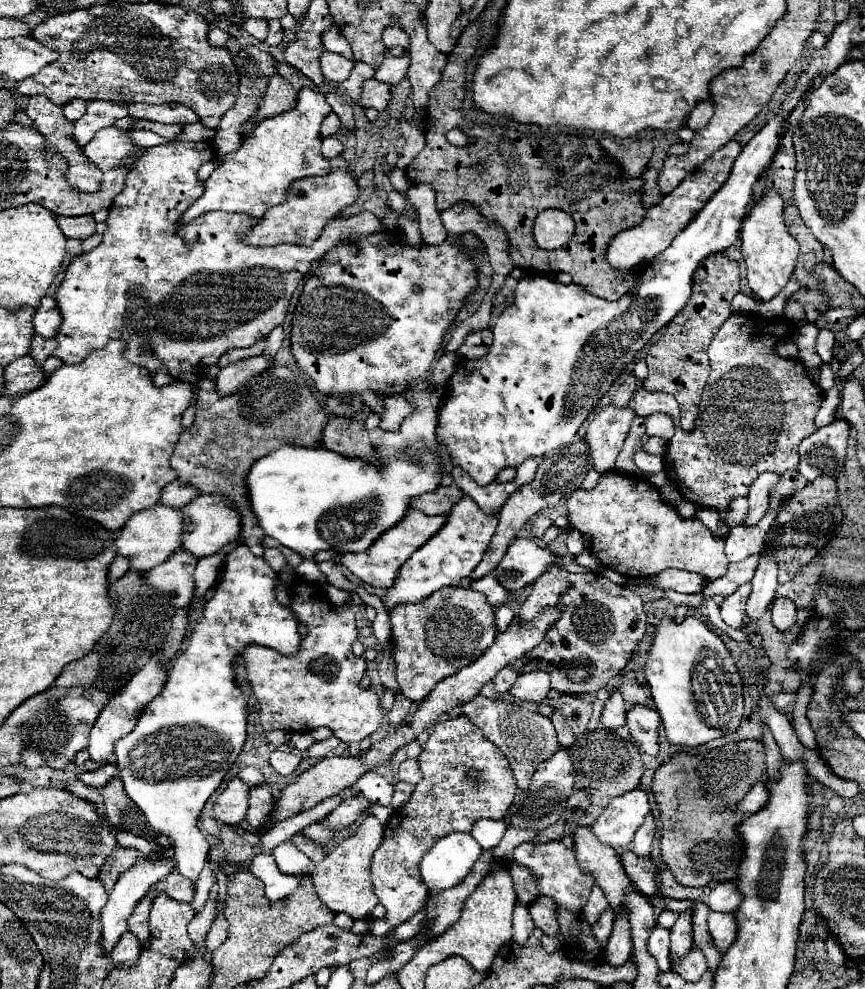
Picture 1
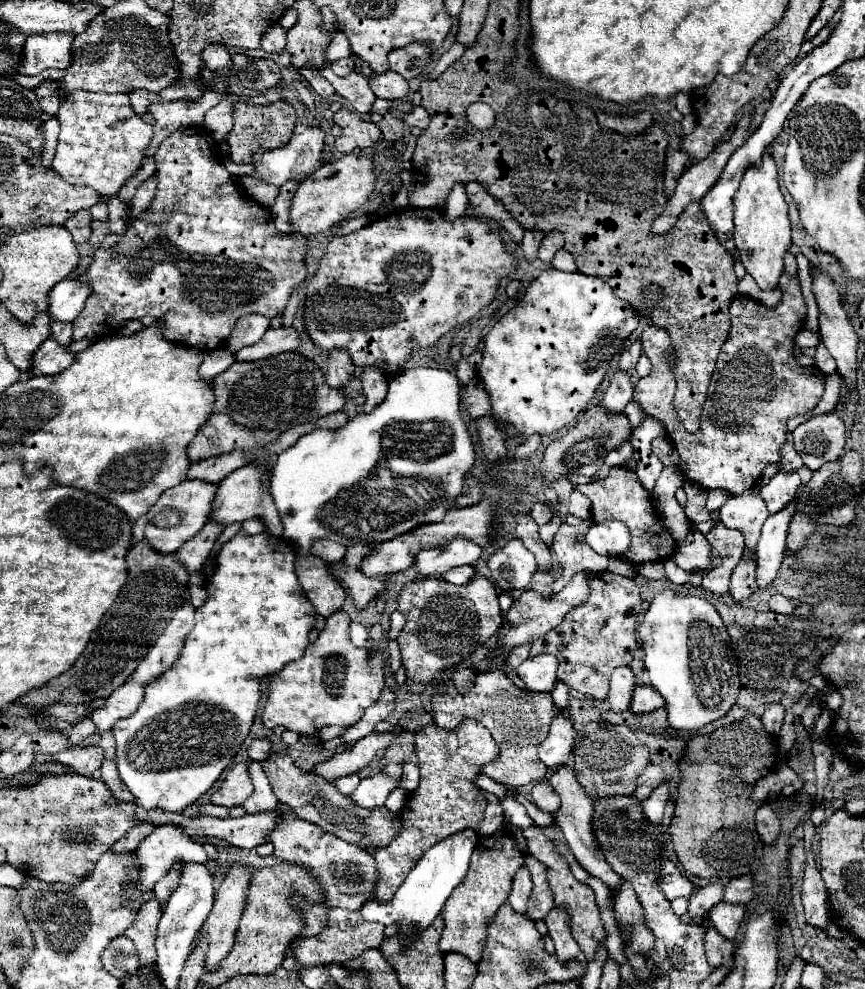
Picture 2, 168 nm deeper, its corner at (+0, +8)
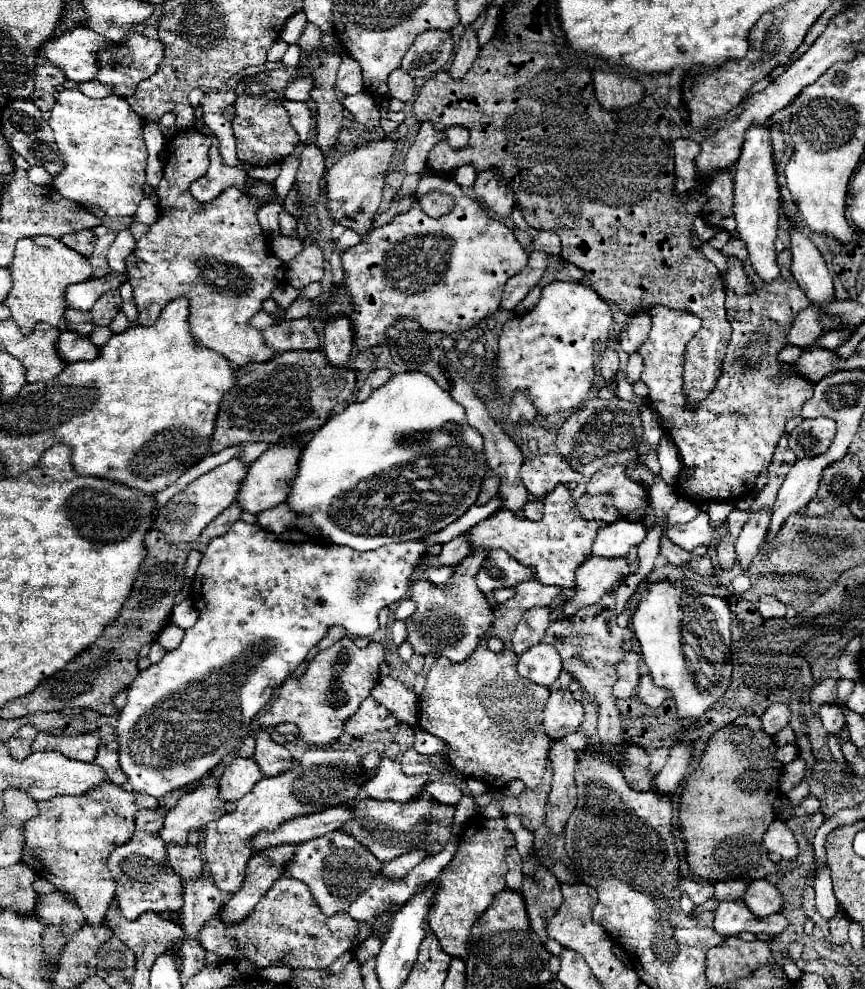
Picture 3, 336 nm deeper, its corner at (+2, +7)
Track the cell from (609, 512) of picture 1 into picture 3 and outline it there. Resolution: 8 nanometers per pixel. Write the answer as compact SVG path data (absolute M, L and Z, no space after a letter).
M624 464L602 466L590 480L588 490L590 496L610 492L614 496L614 504L620 510L622 518L630 522L640 522L648 508L648 492L642 484L634 482L626 474Z

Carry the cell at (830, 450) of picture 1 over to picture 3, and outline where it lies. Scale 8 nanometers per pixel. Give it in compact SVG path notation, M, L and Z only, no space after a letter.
M830 418L804 420L790 434L790 448L798 458L812 458L824 454L832 444L836 434L836 424Z

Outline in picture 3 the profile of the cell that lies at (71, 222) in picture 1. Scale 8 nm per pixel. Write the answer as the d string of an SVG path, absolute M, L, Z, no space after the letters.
M80 230L80 234L68 234L68 238L62 238L62 242L68 248L80 252L82 256L92 256L96 236L94 236L92 230Z

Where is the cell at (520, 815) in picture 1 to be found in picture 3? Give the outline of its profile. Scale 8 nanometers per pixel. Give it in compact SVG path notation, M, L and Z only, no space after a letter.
M556 688L544 708L544 728L552 740L560 740L578 730L584 720L584 708L568 688Z

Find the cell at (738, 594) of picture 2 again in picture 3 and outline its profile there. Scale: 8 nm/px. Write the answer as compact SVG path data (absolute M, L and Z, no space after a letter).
M762 508L762 510L750 512L748 522L744 524L744 528L742 528L742 532L734 544L742 568L750 566L750 560L752 560L752 556L756 556L758 546L766 540L770 516L772 516L772 508Z

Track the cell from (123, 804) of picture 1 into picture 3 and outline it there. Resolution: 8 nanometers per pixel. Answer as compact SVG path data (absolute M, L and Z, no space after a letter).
M100 744L98 754L96 754L96 764L102 766L110 778L110 782L126 786L126 774L120 770L120 762L118 762L118 752L108 750L104 744Z

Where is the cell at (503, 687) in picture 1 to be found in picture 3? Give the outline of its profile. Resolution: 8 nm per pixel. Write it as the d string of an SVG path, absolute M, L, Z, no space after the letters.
M538 606L538 608L530 608L524 612L524 616L520 618L514 636L512 636L512 648L516 654L528 650L530 646L542 642L546 630L550 628L552 620L550 620L550 608L548 606Z

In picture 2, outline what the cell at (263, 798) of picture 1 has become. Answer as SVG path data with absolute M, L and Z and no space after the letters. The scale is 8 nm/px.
M280 809L274 829L270 831L270 841L274 843L274 855L290 863L308 867L318 879L326 893L328 907L344 907L358 911L366 899L374 897L376 885L376 865L374 859L360 847L342 841L336 835L322 831L322 827L296 817L290 809Z

